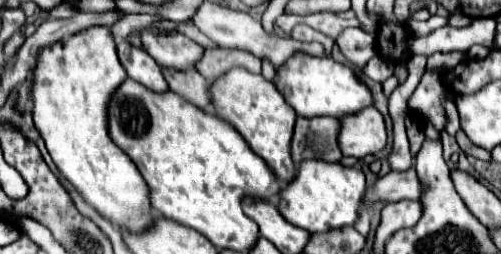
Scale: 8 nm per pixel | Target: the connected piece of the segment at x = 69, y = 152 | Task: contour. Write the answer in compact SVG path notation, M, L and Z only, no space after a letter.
M105 26L87 28L41 48L31 86L33 122L55 166L83 198L117 228L141 232L153 220L149 190L133 160L111 142L105 114L113 90L125 78L127 74L117 58L111 30Z

